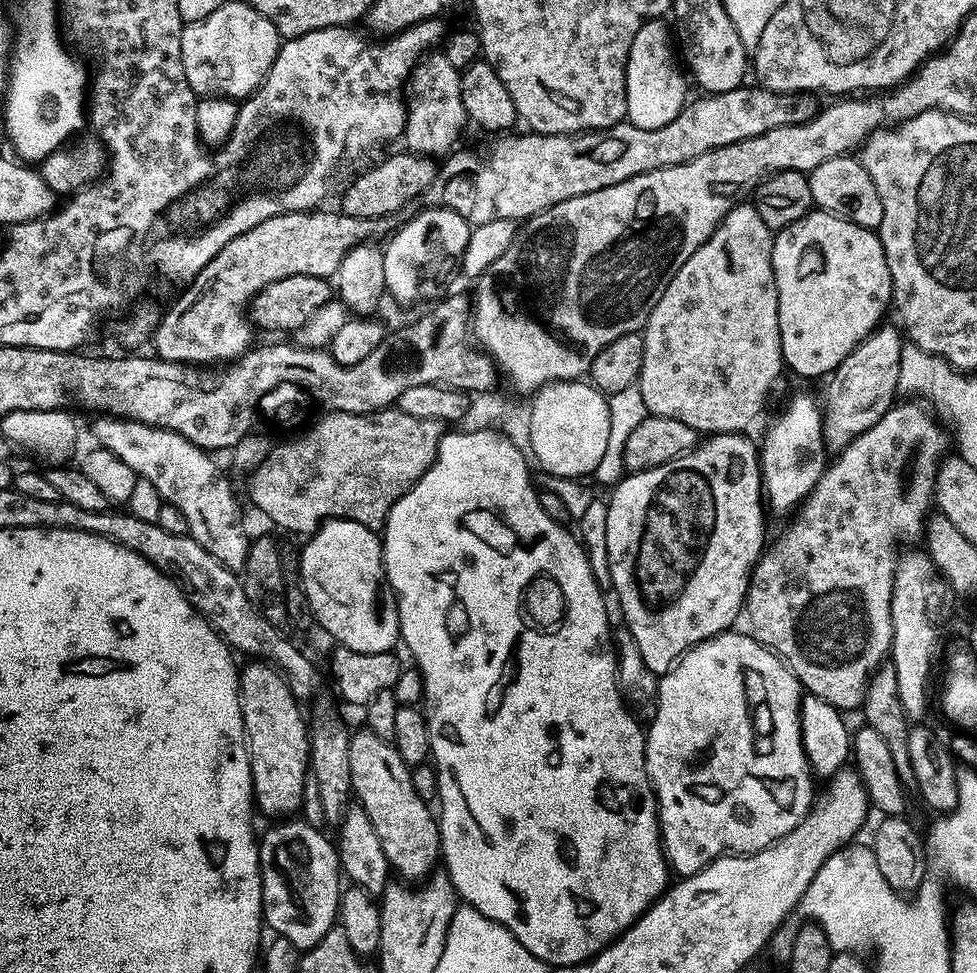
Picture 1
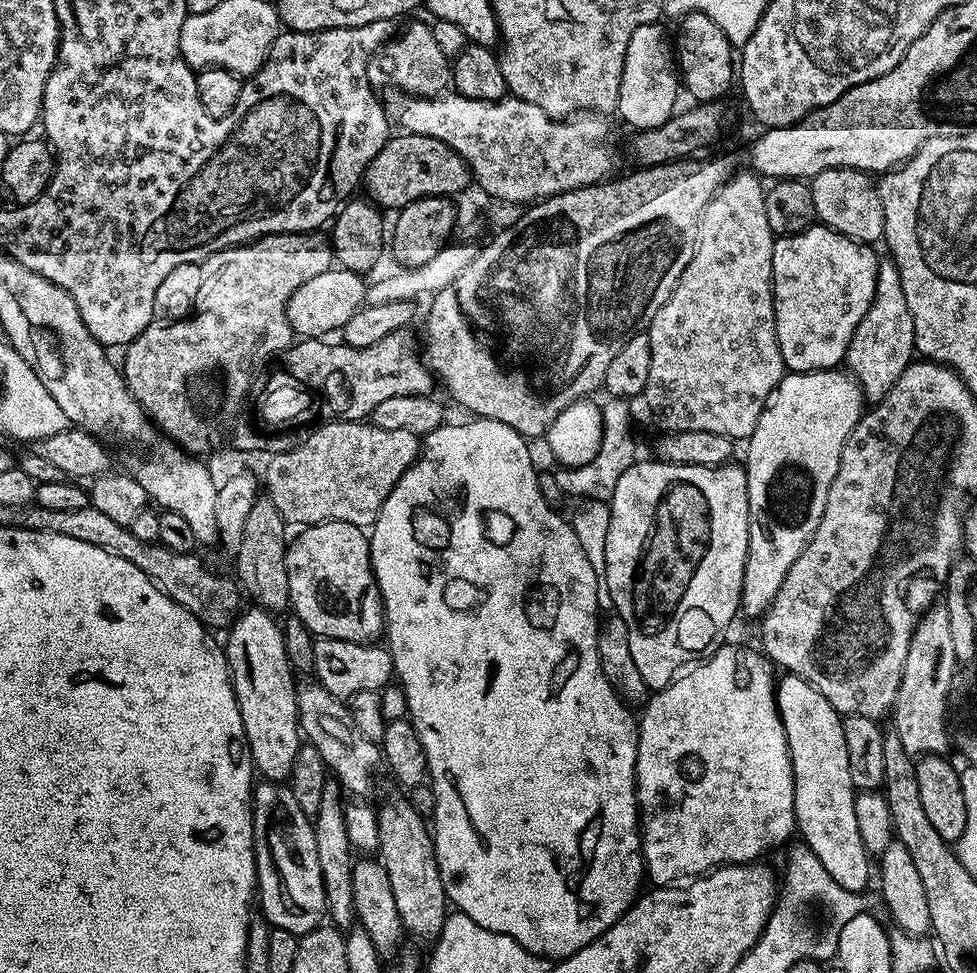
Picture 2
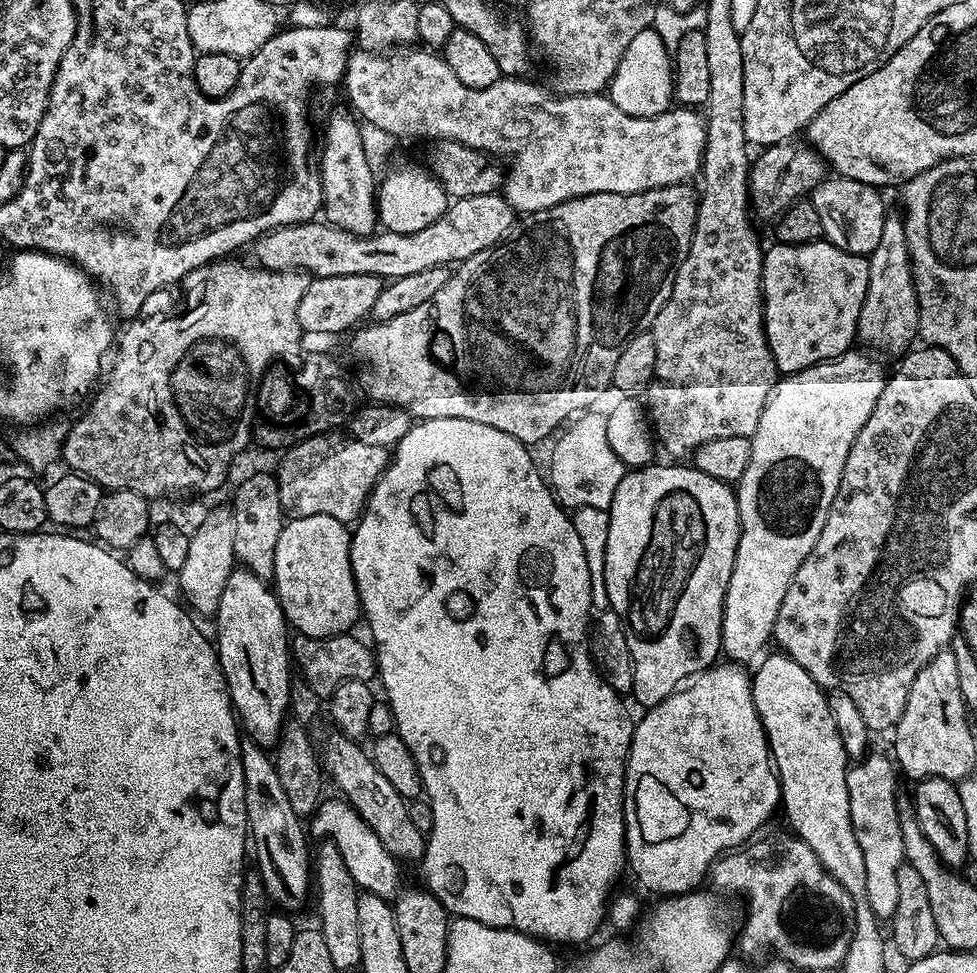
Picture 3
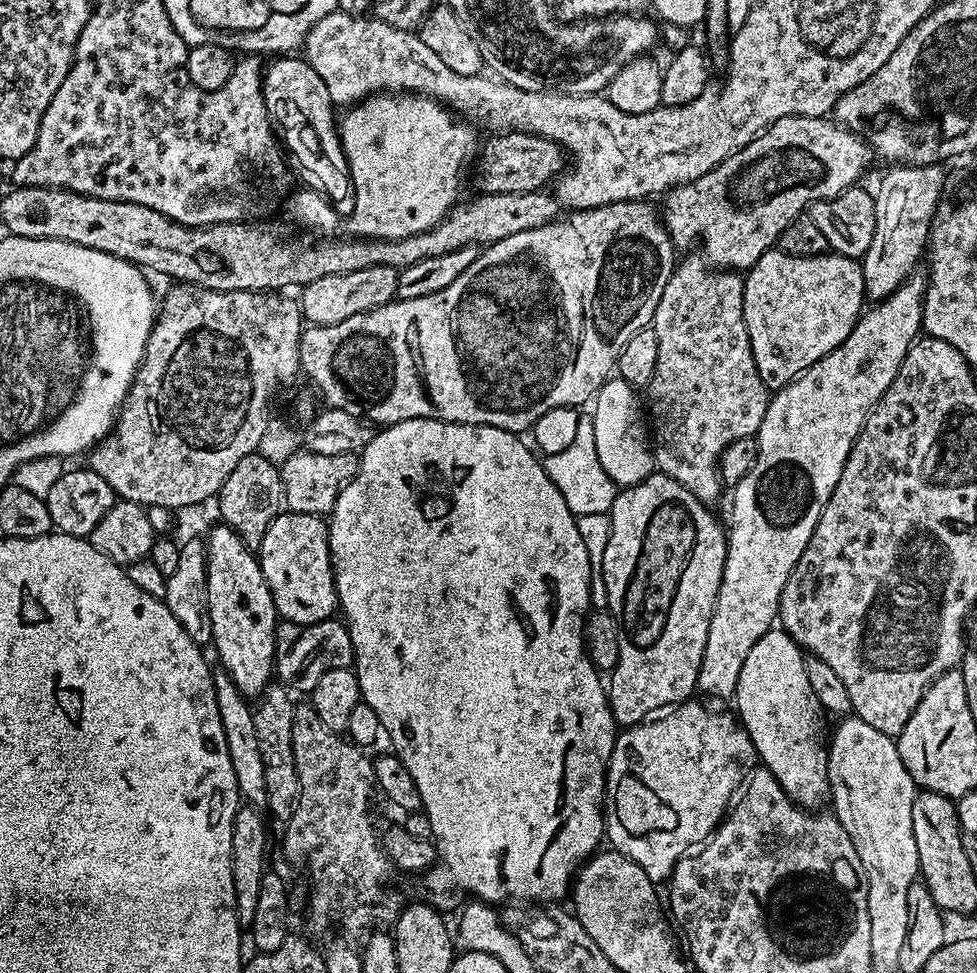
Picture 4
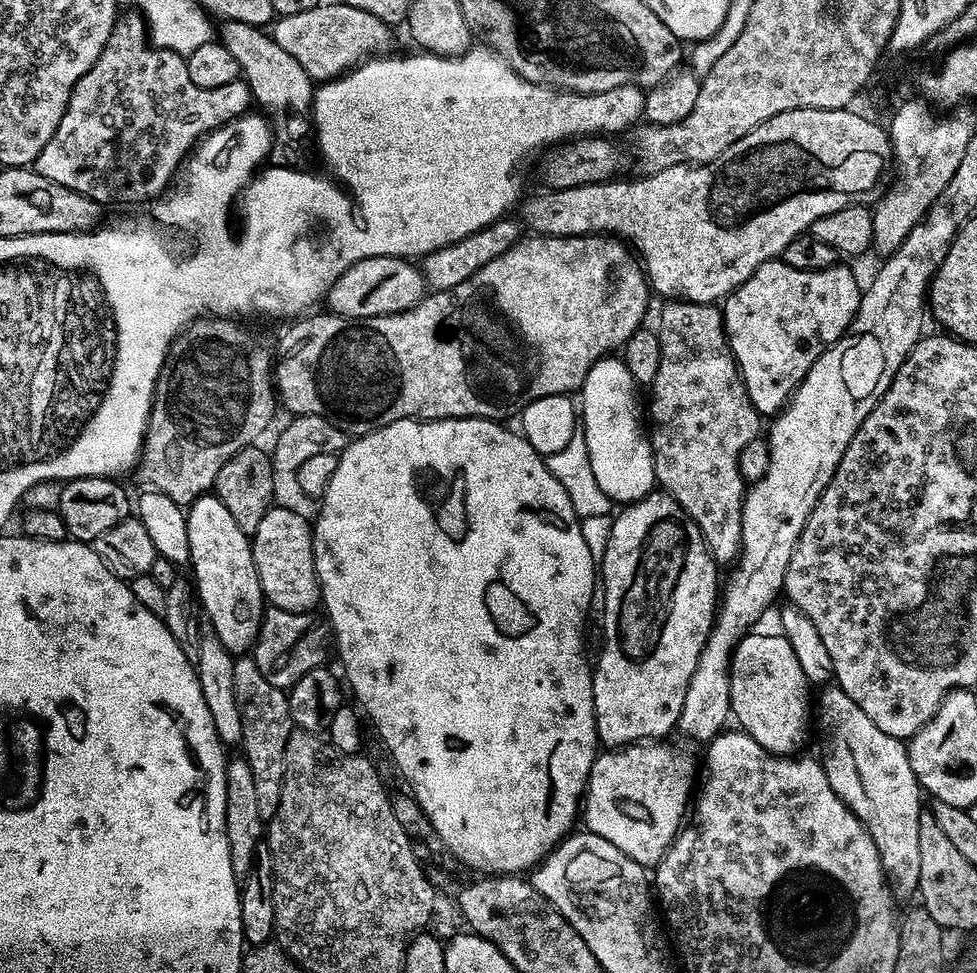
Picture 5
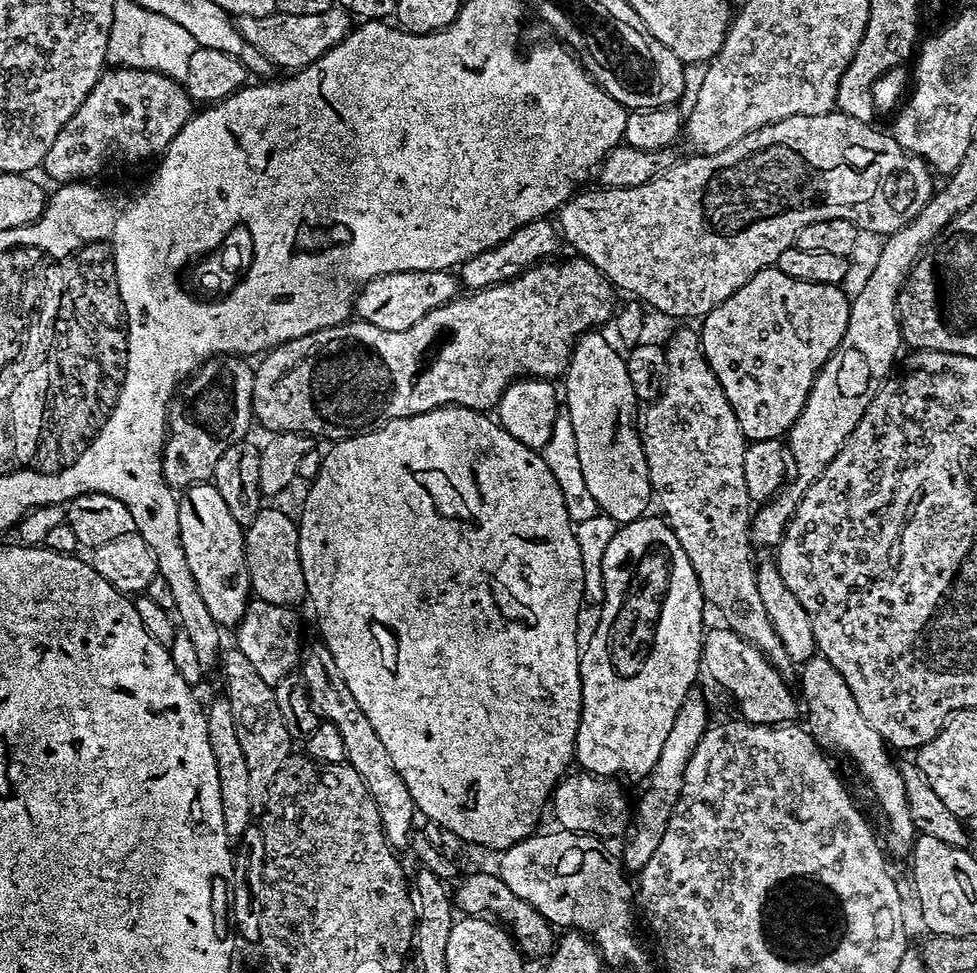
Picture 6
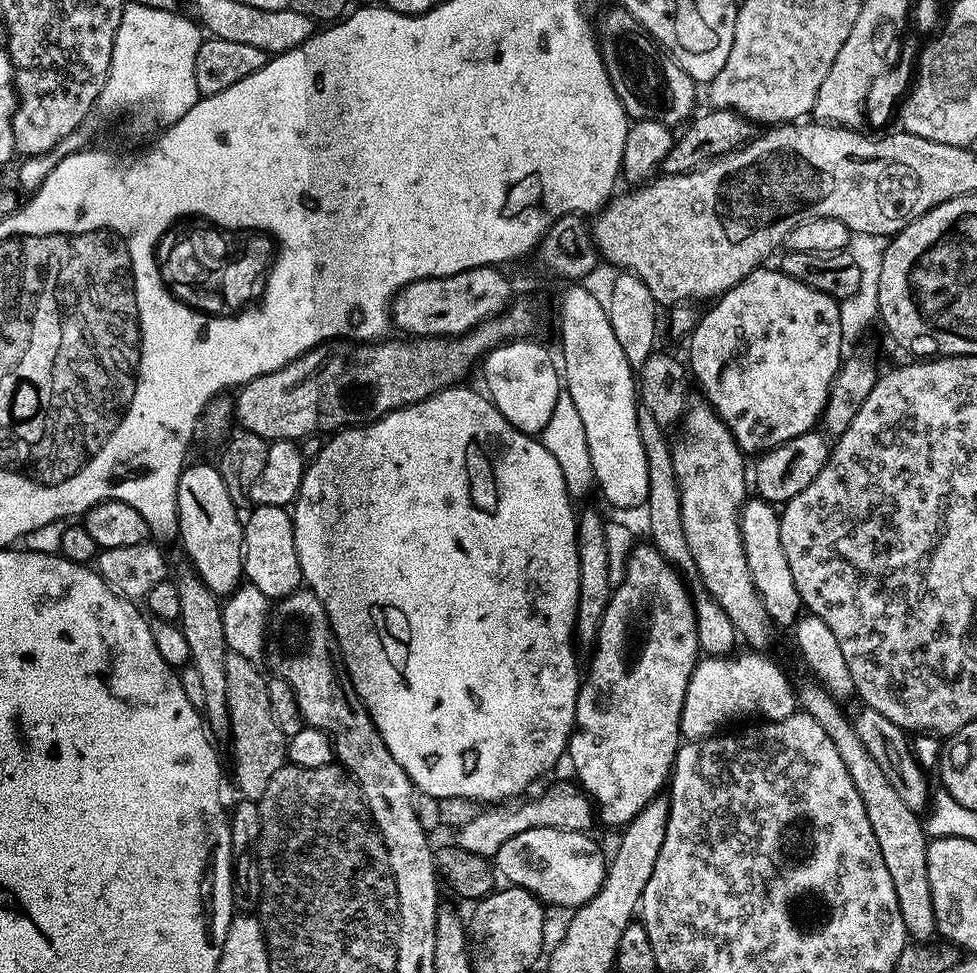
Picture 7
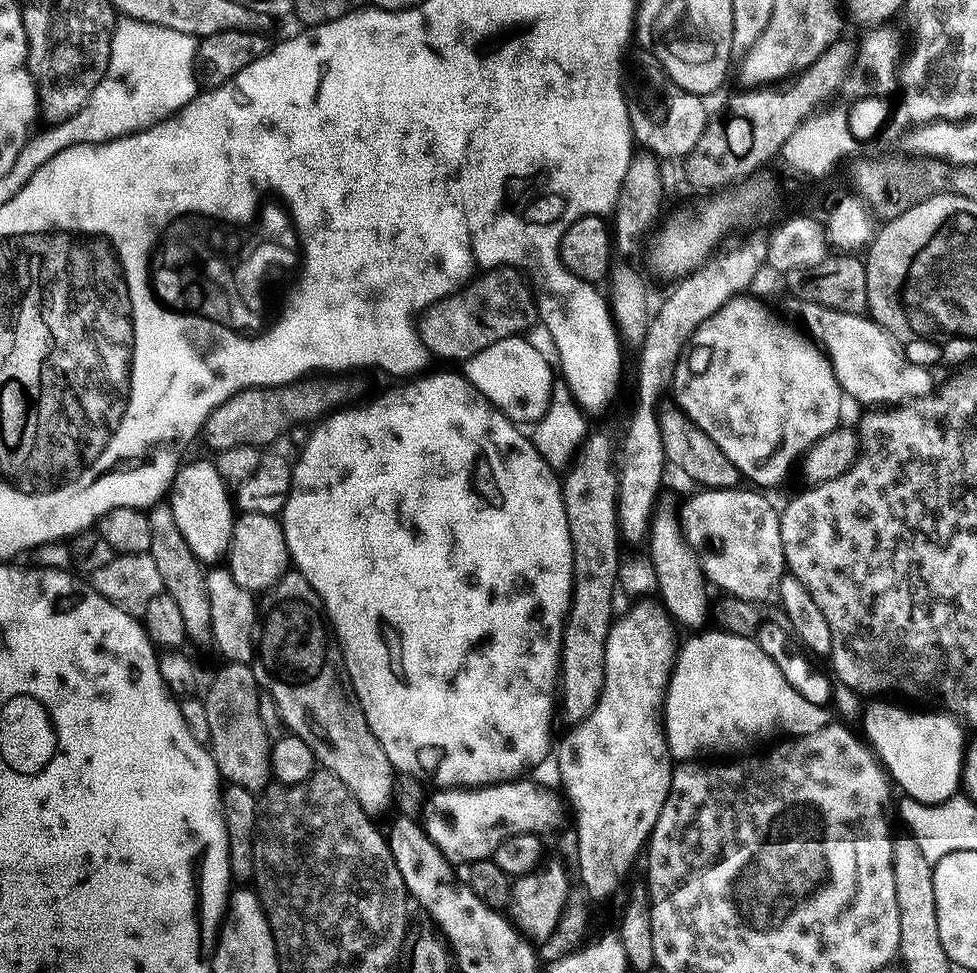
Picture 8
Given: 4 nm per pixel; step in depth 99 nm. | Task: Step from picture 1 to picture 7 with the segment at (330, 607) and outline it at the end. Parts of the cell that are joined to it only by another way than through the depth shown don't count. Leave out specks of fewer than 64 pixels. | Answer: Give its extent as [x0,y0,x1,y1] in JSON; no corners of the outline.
[244,504,302,602]

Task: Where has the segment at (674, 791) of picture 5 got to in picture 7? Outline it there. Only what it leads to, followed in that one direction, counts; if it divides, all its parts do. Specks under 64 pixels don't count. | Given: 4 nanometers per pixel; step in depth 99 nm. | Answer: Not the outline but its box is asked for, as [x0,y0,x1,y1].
[455,780,594,858]

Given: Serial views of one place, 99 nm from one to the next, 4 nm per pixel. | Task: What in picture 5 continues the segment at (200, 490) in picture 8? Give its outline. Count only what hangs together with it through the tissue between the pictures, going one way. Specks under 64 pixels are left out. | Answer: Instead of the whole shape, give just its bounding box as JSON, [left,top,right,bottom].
[187,494,266,654]

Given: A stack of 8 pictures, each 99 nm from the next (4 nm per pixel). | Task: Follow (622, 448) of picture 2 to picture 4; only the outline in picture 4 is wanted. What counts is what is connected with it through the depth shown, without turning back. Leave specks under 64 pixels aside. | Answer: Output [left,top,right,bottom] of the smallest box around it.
[543,415,618,517]

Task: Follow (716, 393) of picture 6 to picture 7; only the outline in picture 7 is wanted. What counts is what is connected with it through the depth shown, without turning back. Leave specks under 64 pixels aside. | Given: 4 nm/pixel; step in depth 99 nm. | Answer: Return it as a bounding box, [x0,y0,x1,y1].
[670,402,937,942]

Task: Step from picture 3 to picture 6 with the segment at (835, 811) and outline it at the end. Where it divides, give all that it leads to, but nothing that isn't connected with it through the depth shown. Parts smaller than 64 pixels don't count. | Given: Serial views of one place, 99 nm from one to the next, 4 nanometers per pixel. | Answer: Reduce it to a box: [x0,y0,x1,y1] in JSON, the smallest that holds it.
[702,626,798,724]

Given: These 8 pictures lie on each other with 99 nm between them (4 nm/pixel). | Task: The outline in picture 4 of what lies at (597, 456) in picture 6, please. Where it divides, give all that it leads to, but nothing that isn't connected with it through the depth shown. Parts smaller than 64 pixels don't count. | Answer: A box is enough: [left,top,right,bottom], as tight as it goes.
[594,376,655,487]

